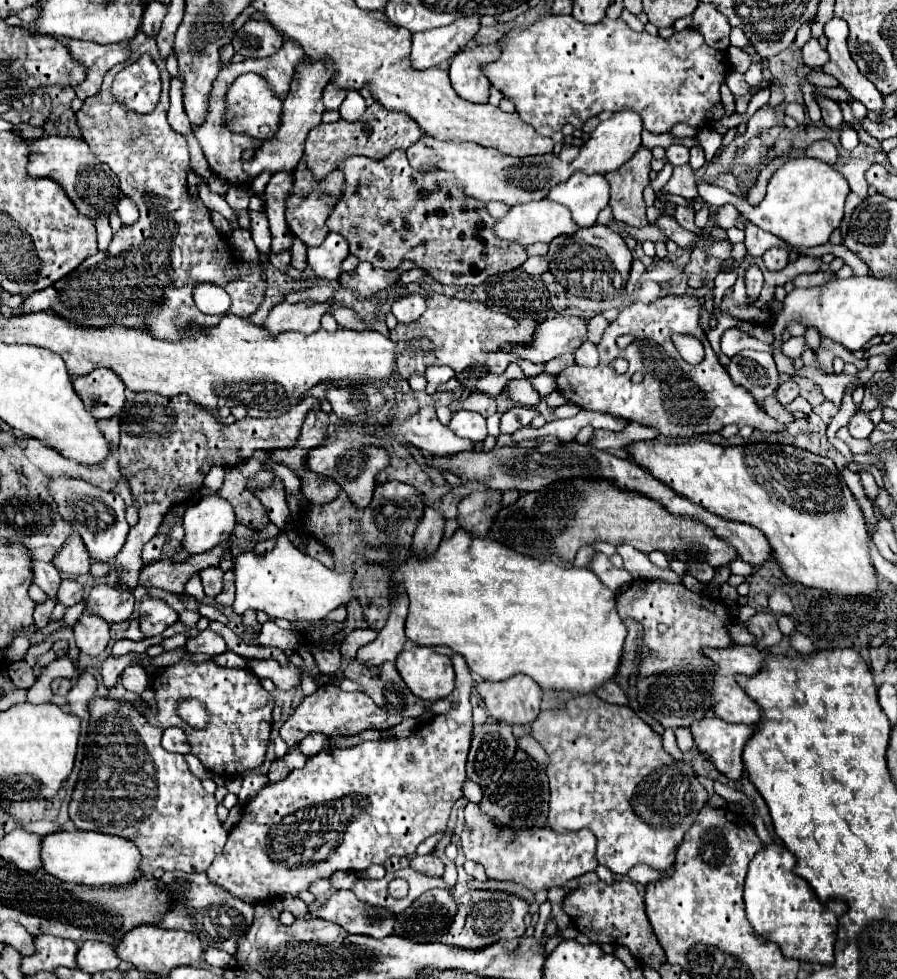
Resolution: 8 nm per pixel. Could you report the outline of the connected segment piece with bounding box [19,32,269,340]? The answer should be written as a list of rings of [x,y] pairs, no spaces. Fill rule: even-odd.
[[[143,32],[131,40],[131,50],[133,54],[129,60],[107,72],[101,92],[85,100],[83,108],[77,112],[77,126],[99,162],[105,162],[117,174],[121,192],[137,204],[139,220],[131,226],[121,226],[119,232],[113,234],[111,250],[99,250],[63,280],[27,296],[19,312],[51,310],[77,324],[97,328],[113,324],[147,324],[157,338],[179,340],[185,332],[185,324],[191,320],[201,328],[209,328],[221,320],[221,316],[207,316],[195,306],[191,290],[197,282],[209,280],[229,290],[233,300],[229,314],[249,318],[259,310],[267,290],[261,272],[269,262],[269,254],[259,254],[259,266],[255,270],[245,264],[245,272],[241,272],[237,280],[227,280],[225,266],[239,264],[241,270],[241,260],[233,256],[229,240],[213,226],[211,212],[199,198],[201,178],[189,166],[187,142],[181,134],[173,132],[167,122],[169,74],[165,70],[165,60],[161,60],[155,40]],[[143,54],[153,58],[163,84],[161,100],[151,114],[131,112],[109,94],[109,82],[113,82],[117,72],[137,62]]]

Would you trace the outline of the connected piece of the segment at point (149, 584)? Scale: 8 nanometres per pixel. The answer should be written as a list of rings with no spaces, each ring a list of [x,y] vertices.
[[[223,542],[219,546],[215,546],[213,550],[207,550],[203,554],[195,554],[189,556],[183,562],[175,562],[175,560],[159,560],[151,566],[145,566],[139,574],[139,584],[145,588],[161,588],[167,592],[177,592],[183,594],[185,592],[185,584],[187,580],[201,572],[203,568],[209,566],[219,566],[223,554],[231,550],[231,542]]]

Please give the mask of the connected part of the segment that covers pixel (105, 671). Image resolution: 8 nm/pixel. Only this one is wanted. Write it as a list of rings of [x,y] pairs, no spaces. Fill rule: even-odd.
[[[125,654],[125,656],[109,656],[109,658],[103,662],[103,666],[101,666],[101,674],[103,674],[105,686],[107,686],[107,688],[113,688],[115,682],[117,682],[117,678],[121,676],[121,672],[123,672],[125,668],[133,666],[133,664],[139,664],[139,666],[141,666],[141,662],[139,662],[137,656],[129,656],[129,654]]]

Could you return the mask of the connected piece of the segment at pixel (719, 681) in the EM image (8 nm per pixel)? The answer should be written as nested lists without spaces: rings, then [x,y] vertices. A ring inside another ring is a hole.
[[[729,646],[729,648],[705,648],[703,654],[707,658],[711,658],[715,662],[713,668],[713,690],[711,690],[711,700],[713,700],[713,712],[717,718],[731,722],[731,724],[757,724],[761,718],[761,710],[759,706],[737,686],[735,682],[735,674],[745,674],[745,676],[753,676],[759,672],[761,664],[763,664],[763,654],[753,648],[753,646]]]

